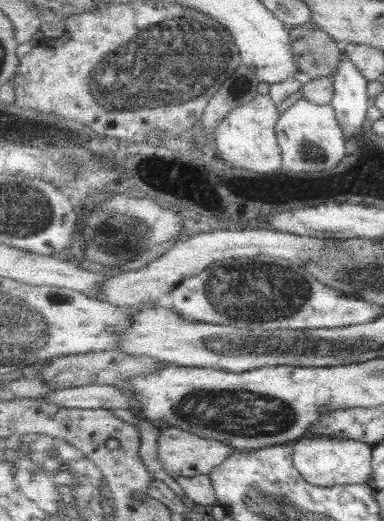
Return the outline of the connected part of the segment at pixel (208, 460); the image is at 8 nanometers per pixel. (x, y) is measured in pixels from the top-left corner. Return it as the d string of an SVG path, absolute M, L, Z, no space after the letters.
M162 426L159 437L159 459L171 476L195 478L200 475L211 475L215 468L221 467L236 451L237 448L232 444L202 437L179 427Z

